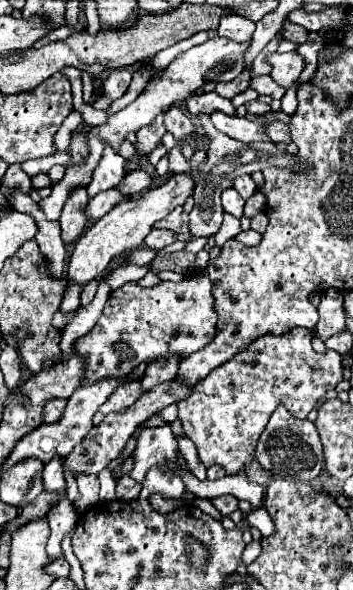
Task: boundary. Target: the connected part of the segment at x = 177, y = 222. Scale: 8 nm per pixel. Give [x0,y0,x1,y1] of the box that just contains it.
[155,207,189,233]

